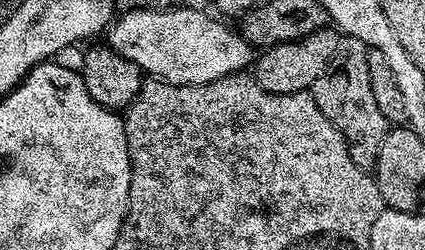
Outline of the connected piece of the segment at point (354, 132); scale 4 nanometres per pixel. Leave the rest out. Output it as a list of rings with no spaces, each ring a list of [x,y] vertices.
[[[348,36],[340,39],[339,49],[335,51],[335,56],[329,62],[329,66],[317,78],[317,82],[312,84],[309,91],[317,102],[317,106],[333,122],[335,127],[341,130],[341,134],[347,139],[347,149],[357,162],[359,168],[368,170],[374,169],[377,162],[377,154],[381,150],[381,142],[385,142],[389,131],[389,125],[385,114],[381,114],[381,109],[377,107],[377,101],[373,98],[373,86],[369,82],[369,62],[367,61],[368,47],[362,44],[357,38]]]

